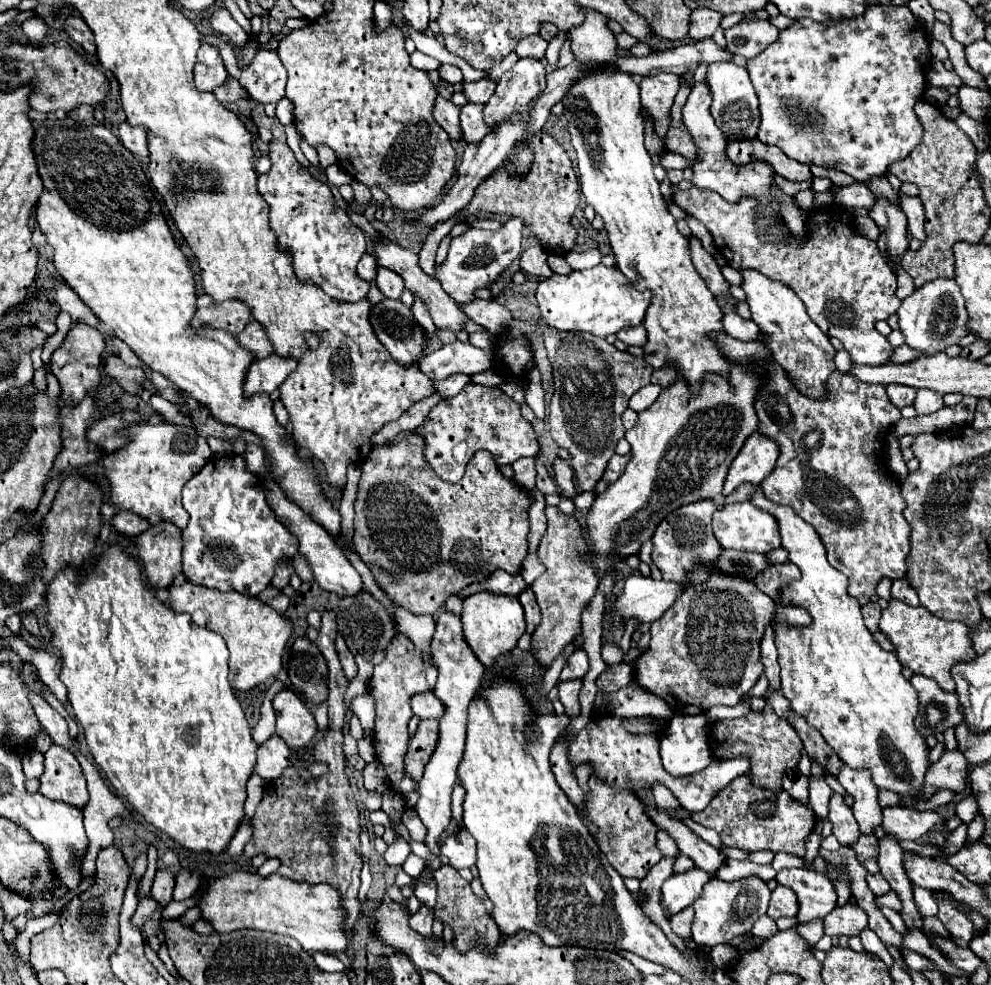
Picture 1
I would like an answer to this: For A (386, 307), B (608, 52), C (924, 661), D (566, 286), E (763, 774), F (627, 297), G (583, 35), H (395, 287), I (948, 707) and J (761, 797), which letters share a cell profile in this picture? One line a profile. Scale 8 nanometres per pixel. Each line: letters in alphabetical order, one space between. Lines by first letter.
A
B G
C
D F
E
H
I
J

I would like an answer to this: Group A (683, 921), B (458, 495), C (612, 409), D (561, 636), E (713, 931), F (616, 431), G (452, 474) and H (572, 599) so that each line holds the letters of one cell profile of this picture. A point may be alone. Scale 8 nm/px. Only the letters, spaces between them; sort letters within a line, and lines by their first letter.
A
B
C F
D H
E
G

